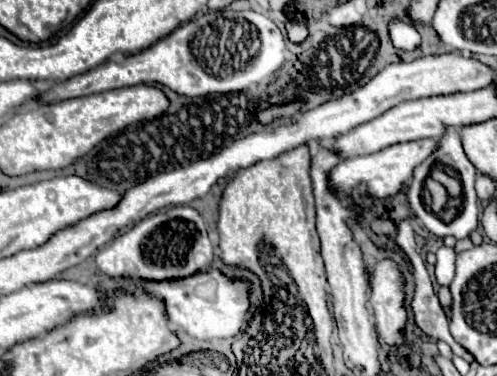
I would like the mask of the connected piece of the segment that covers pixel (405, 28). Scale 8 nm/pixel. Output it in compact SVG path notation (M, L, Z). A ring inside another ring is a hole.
M393 17L389 21L389 37L393 47L401 51L415 51L421 45L421 35L411 19Z

